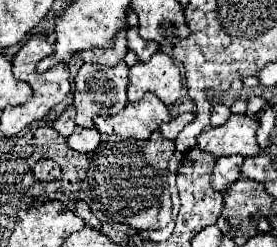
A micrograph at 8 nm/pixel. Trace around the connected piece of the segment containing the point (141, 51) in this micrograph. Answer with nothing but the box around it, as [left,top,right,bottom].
[127,27,159,61]

